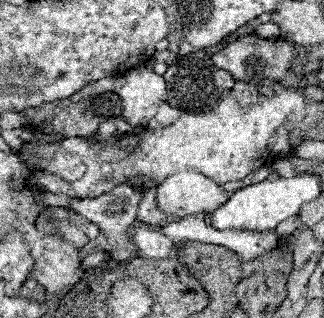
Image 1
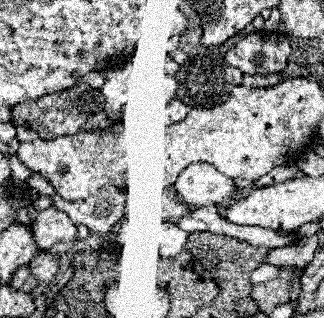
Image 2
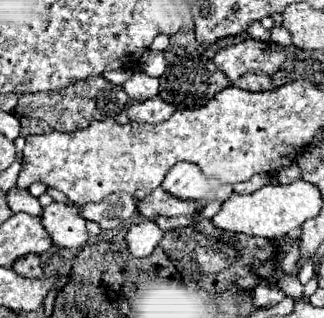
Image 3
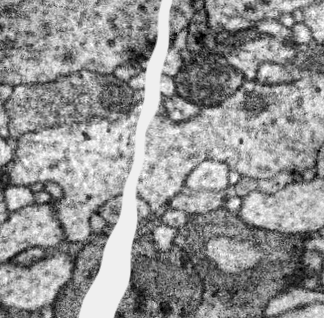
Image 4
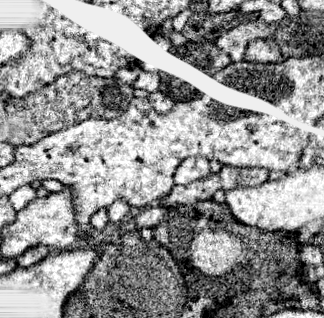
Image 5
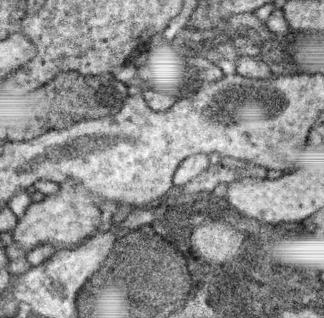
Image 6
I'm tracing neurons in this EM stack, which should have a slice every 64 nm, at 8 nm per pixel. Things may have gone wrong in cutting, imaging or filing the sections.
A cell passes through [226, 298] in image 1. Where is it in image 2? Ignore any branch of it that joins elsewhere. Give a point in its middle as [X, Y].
[231, 261]

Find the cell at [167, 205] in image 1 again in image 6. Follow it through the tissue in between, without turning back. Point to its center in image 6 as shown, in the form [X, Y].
[194, 165]

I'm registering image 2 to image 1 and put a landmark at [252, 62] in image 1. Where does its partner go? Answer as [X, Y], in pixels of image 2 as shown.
[258, 59]

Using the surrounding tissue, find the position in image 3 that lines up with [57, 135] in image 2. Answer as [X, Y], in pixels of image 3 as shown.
[67, 132]

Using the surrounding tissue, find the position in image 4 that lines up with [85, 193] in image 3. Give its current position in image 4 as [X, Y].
[89, 191]

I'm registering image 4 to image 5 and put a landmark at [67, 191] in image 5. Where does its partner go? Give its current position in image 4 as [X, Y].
[64, 192]

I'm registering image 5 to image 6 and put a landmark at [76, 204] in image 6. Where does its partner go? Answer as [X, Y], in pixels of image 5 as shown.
[75, 200]

